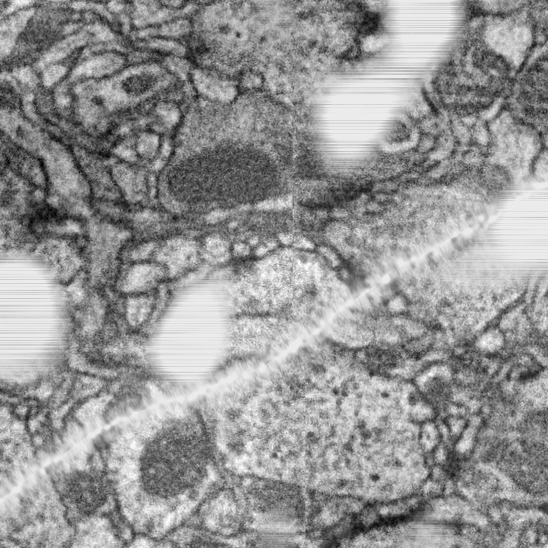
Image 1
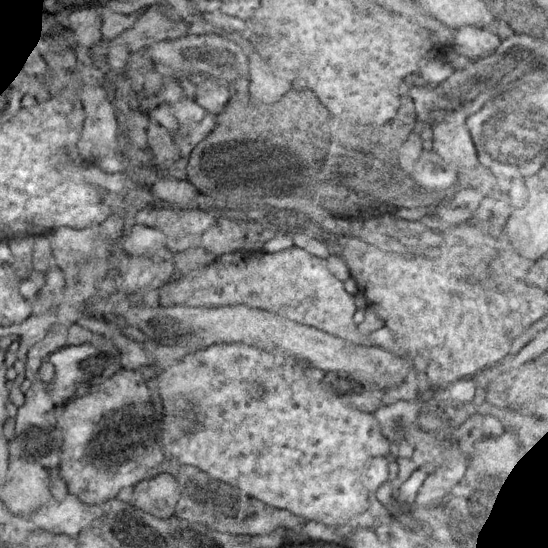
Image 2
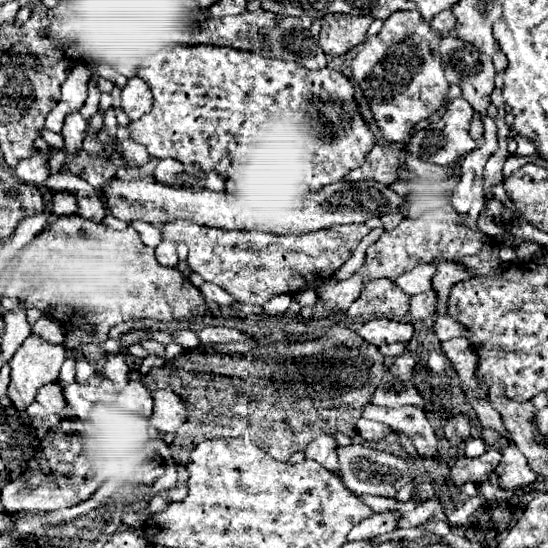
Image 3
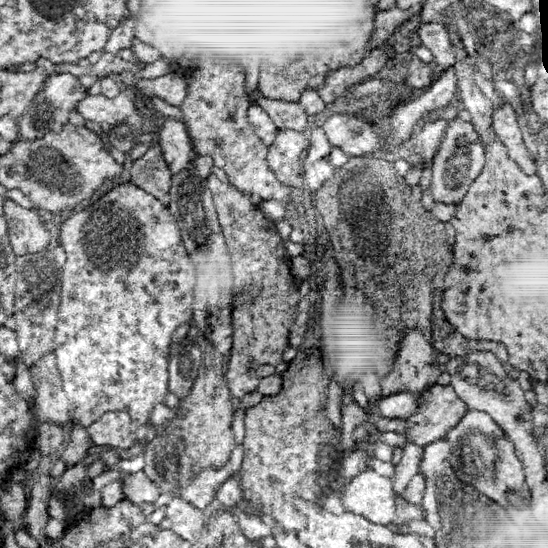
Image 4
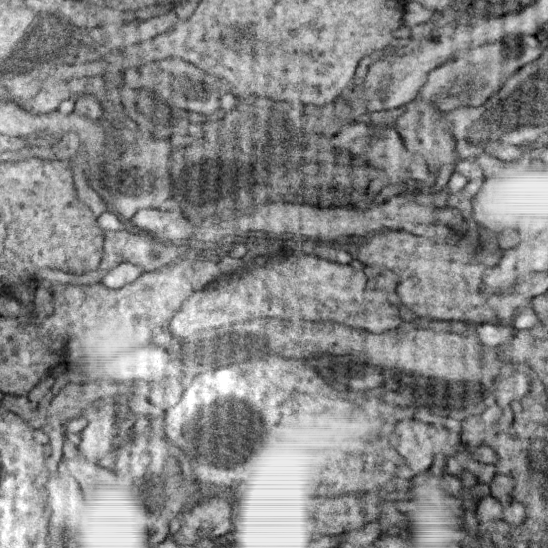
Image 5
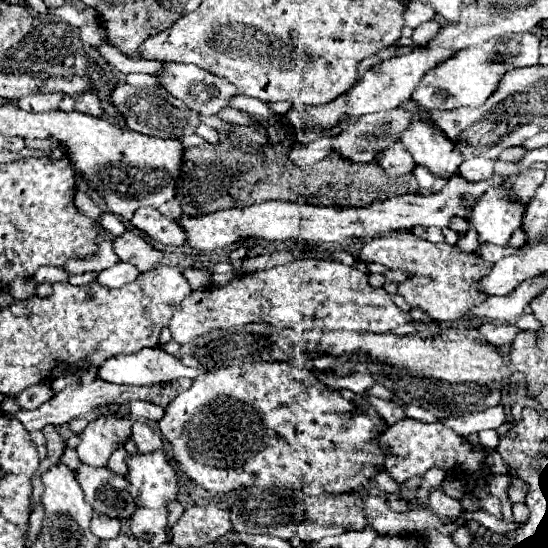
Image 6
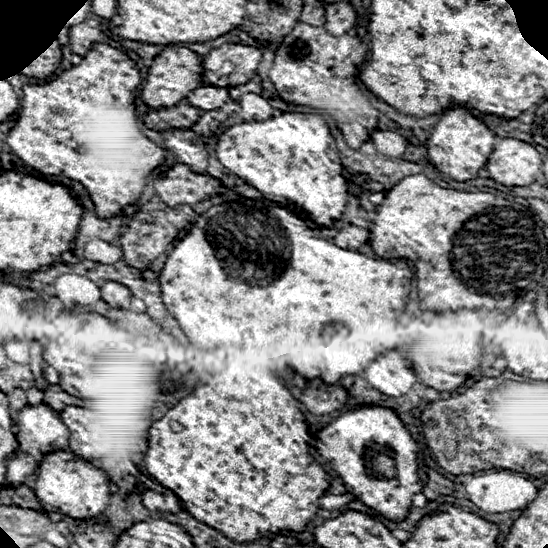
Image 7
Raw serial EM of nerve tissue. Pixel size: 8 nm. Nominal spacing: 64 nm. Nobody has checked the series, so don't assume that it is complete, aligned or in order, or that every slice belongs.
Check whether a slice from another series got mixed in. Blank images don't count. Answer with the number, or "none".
7

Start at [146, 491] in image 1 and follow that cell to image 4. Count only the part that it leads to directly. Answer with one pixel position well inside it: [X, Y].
[65, 168]

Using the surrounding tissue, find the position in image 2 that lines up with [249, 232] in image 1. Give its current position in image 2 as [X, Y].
[267, 225]

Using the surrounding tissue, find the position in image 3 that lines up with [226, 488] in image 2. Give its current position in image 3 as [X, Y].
[275, 55]

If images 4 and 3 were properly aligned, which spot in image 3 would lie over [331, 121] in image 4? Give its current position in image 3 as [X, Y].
[420, 347]

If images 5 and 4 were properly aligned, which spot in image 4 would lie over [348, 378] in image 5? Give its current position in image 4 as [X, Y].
[176, 356]

